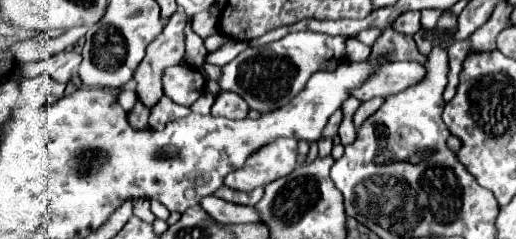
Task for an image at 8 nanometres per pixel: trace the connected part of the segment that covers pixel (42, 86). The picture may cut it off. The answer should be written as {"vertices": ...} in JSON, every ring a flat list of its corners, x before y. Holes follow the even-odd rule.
{"vertices":[[36,76,38,80,22,80,20,84,20,92,26,98,28,106,48,106,52,102,58,102,64,96,66,84,56,82,52,76],[54,94,54,100,52,100]]}

